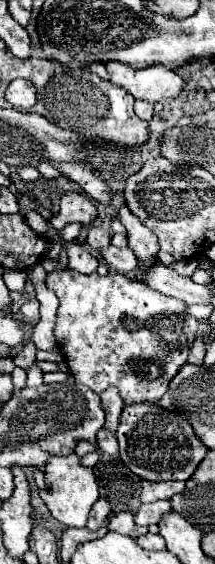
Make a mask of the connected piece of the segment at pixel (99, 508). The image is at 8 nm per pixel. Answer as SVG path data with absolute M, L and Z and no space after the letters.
M98 498L98 502L96 502L96 504L92 506L92 510L90 510L86 528L88 528L88 530L98 530L100 524L102 524L102 520L108 516L108 512L110 512L110 504L108 504L108 500Z

